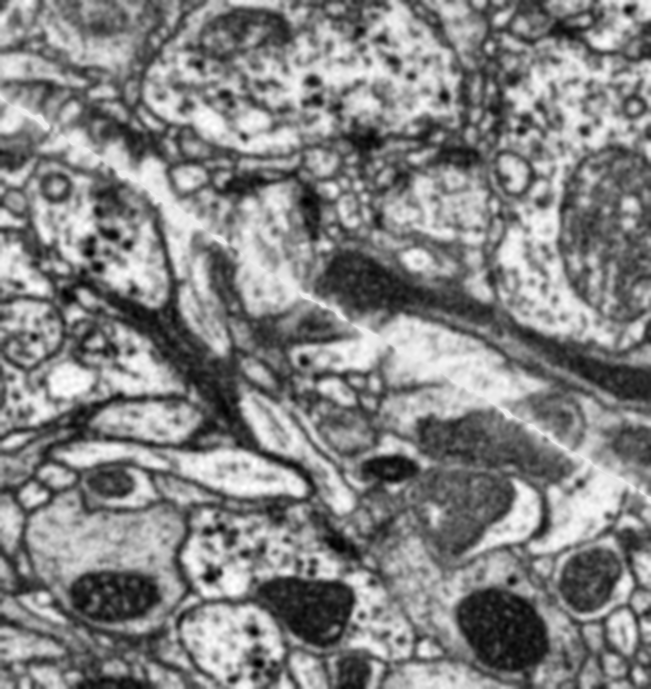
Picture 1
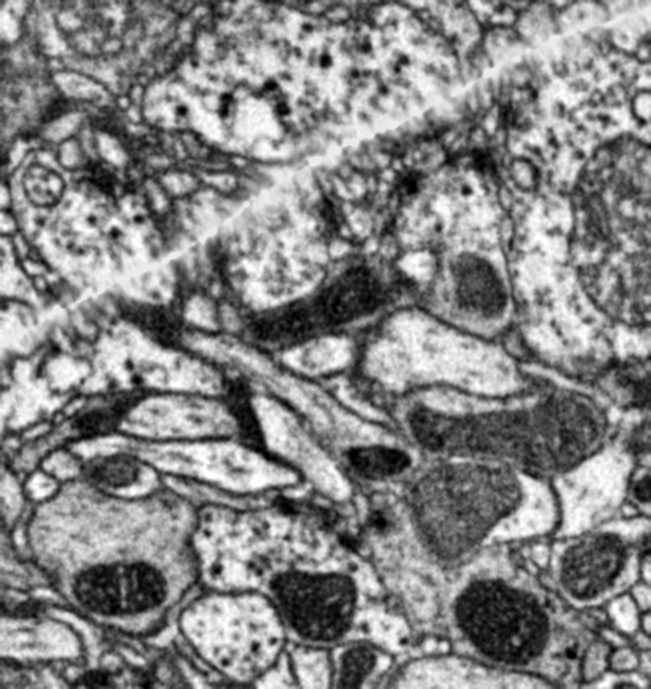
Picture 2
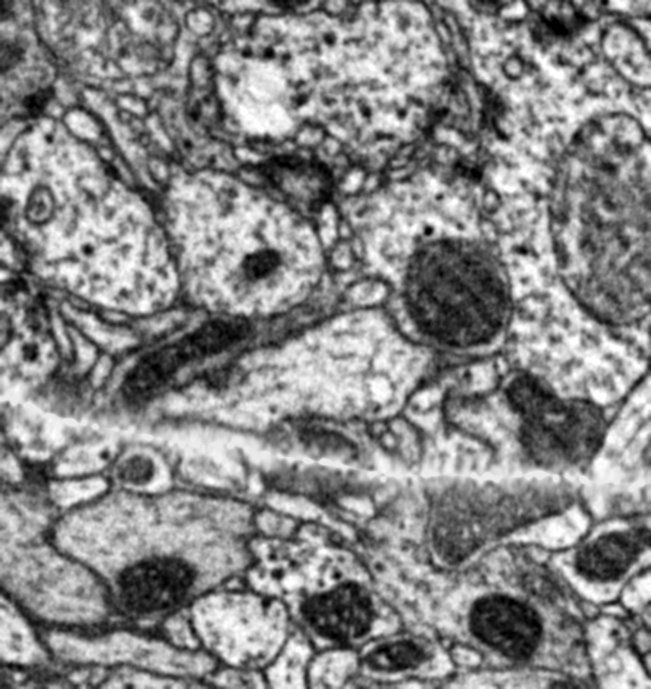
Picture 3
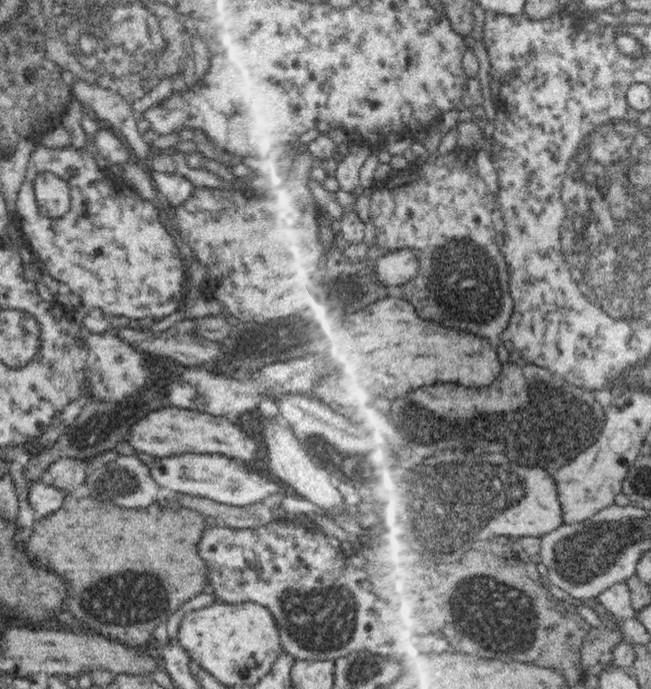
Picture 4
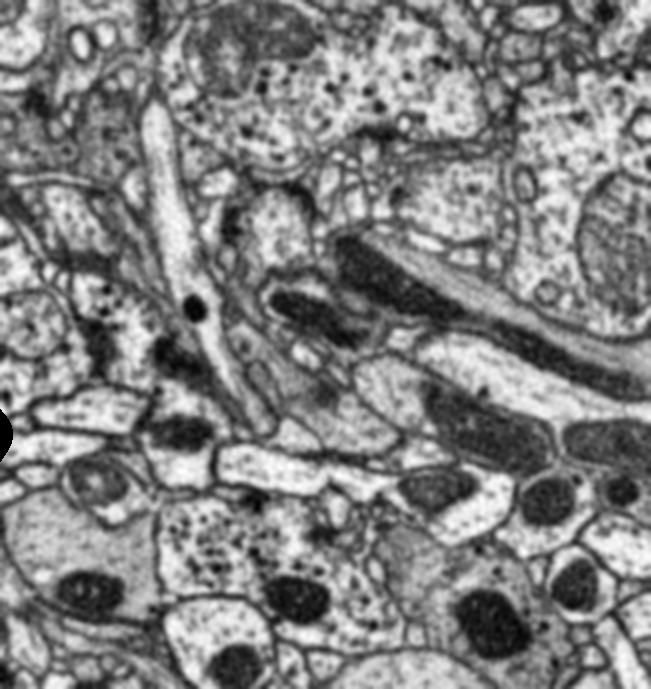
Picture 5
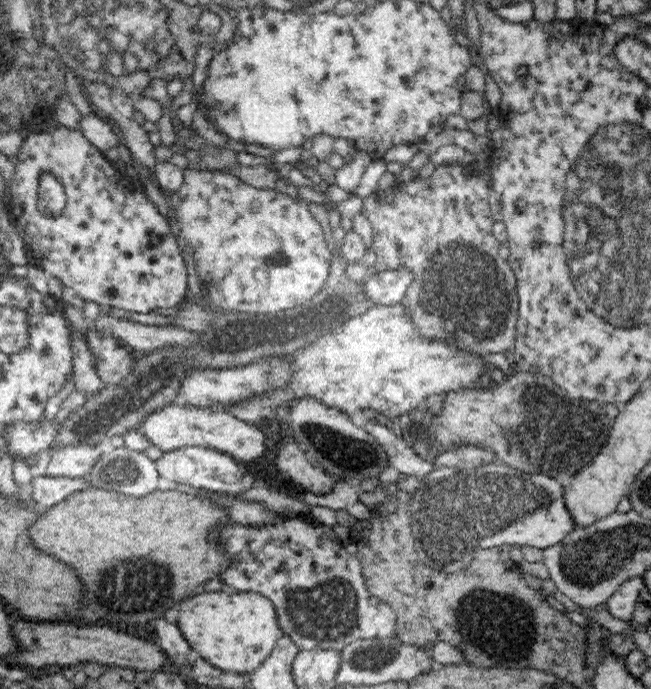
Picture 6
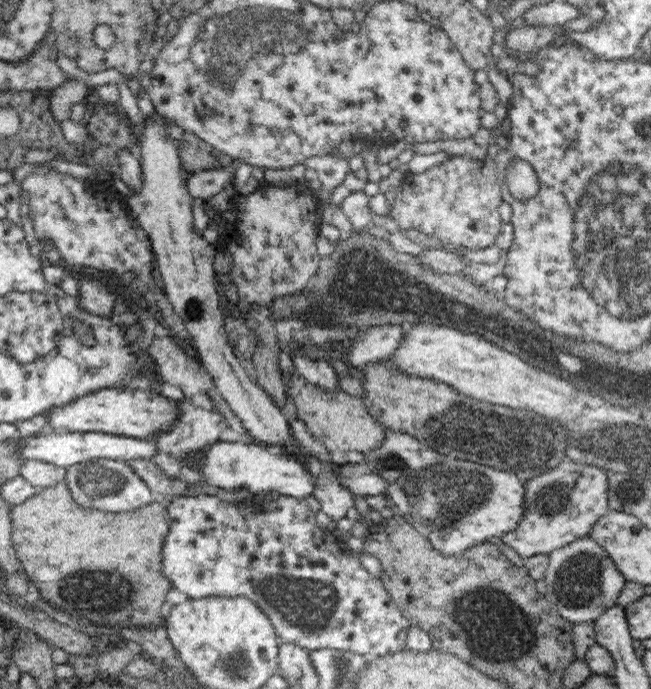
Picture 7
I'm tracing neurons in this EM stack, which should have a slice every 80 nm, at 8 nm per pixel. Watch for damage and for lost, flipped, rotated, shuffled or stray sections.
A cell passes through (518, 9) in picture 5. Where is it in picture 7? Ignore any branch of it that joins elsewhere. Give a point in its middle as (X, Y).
(557, 12)

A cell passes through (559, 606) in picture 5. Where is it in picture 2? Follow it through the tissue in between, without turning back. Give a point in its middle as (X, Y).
(590, 570)

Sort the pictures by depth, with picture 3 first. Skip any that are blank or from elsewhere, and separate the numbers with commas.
3, 6, 4, 2, 1, 7, 5

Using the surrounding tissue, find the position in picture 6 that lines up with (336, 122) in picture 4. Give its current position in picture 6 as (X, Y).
(338, 131)

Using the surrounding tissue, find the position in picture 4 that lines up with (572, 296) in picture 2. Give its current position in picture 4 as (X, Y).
(564, 290)

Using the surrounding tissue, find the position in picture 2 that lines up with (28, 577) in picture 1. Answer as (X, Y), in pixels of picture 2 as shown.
(27, 570)

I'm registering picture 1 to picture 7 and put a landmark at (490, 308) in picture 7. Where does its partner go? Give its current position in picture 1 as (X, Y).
(483, 304)

